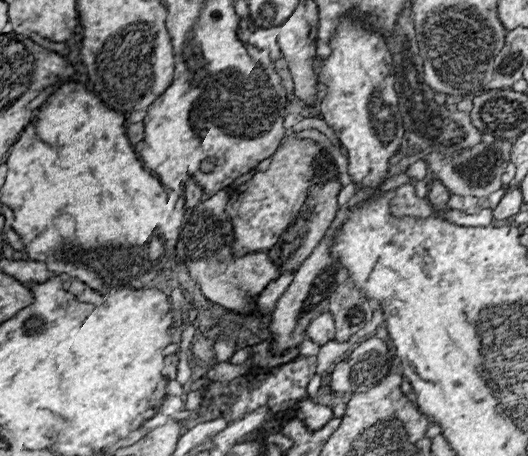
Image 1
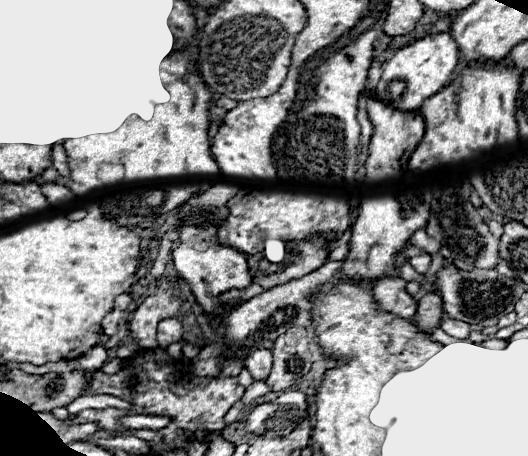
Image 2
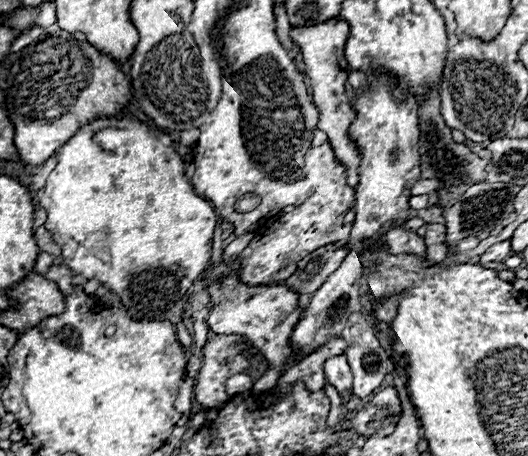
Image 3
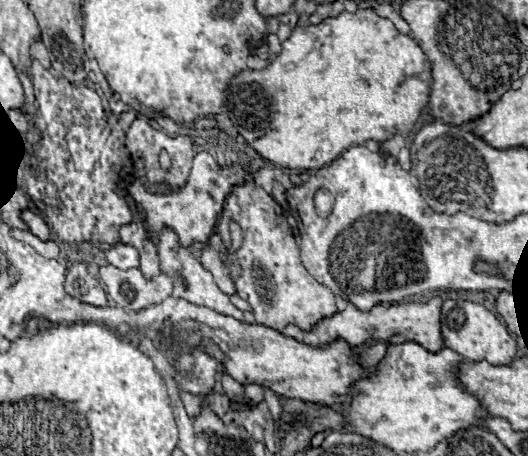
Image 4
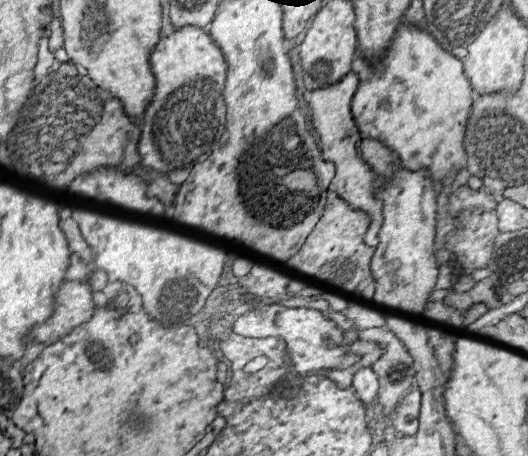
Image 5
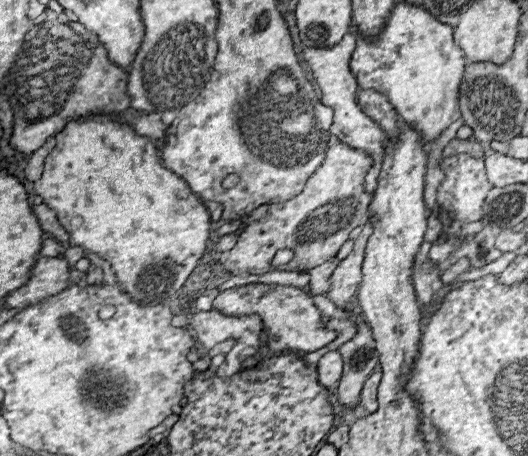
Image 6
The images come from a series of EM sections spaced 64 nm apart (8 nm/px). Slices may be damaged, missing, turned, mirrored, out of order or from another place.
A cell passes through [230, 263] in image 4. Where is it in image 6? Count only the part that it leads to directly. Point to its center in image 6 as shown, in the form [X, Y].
[319, 278]

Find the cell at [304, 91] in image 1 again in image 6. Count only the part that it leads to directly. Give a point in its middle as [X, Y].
[353, 127]

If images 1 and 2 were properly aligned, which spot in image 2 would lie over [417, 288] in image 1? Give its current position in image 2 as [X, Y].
[362, 368]

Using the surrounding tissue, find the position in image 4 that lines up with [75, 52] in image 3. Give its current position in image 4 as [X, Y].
[499, 77]

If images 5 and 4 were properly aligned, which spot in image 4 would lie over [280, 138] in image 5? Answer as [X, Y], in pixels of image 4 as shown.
[410, 266]

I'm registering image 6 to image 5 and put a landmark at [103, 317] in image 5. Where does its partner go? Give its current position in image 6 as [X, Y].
[75, 291]

